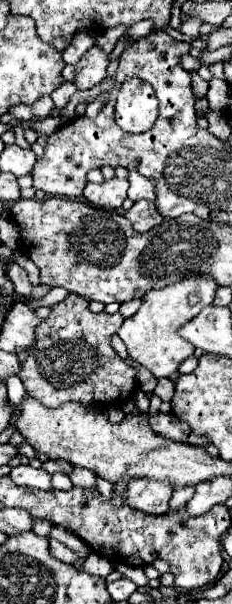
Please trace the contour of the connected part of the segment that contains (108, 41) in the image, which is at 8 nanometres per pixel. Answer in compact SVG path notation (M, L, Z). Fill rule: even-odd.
M115 26L115 28L109 28L109 30L101 30L101 32L97 32L95 44L99 44L109 54L115 46L115 40L121 38L123 34L127 34L127 30L129 30L127 26Z

